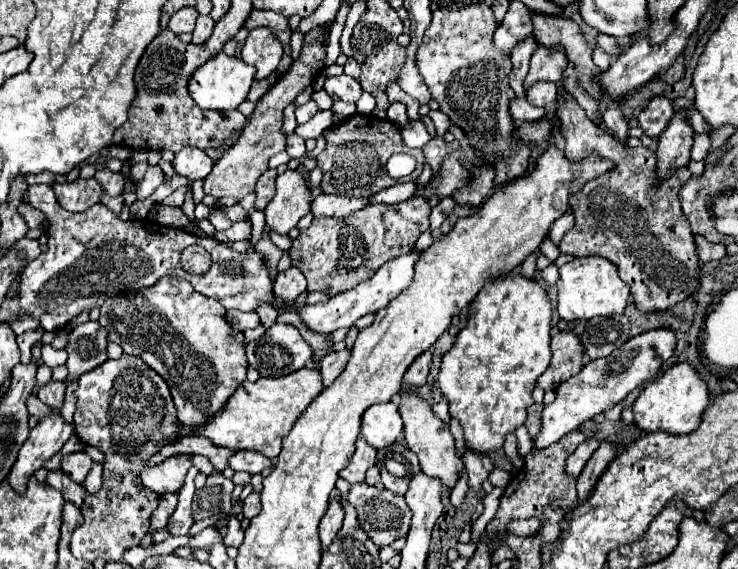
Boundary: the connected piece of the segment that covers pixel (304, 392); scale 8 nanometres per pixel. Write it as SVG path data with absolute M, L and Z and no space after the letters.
M300 368L284 378L260 378L258 382L246 380L236 390L236 396L228 400L228 406L200 428L200 436L232 450L258 450L270 460L278 458L284 434L292 428L306 406L322 392L322 388L320 370L314 368Z

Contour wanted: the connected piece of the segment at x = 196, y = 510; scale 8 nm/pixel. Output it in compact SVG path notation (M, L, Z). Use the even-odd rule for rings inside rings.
M214 470L206 480L204 490L198 490L194 494L194 502L192 502L194 522L216 514L228 514L232 510L232 490L234 490L234 482L226 478L222 472Z

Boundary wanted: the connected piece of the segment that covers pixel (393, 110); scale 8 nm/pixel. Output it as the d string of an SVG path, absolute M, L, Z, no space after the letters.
M402 102L390 104L390 108L388 108L388 120L392 120L392 122L398 124L398 126L404 126L404 124L408 122L408 116L406 116L406 104L402 104Z

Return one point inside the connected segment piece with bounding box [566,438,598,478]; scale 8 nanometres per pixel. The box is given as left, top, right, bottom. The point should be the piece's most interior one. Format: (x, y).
(577, 460)

